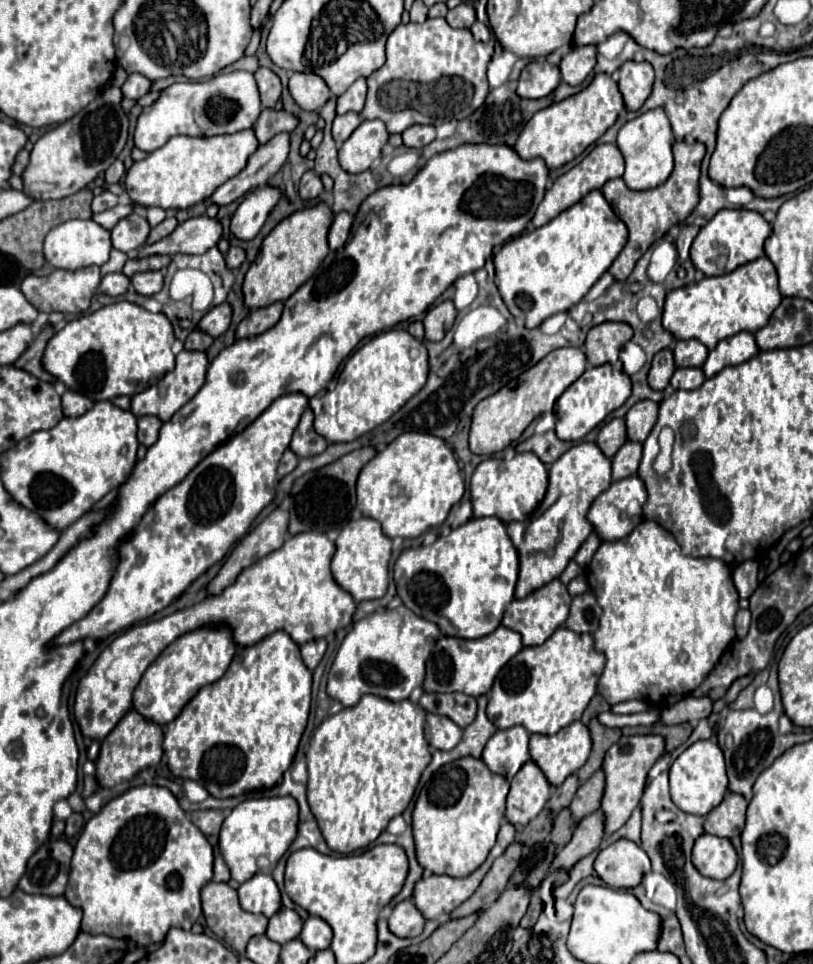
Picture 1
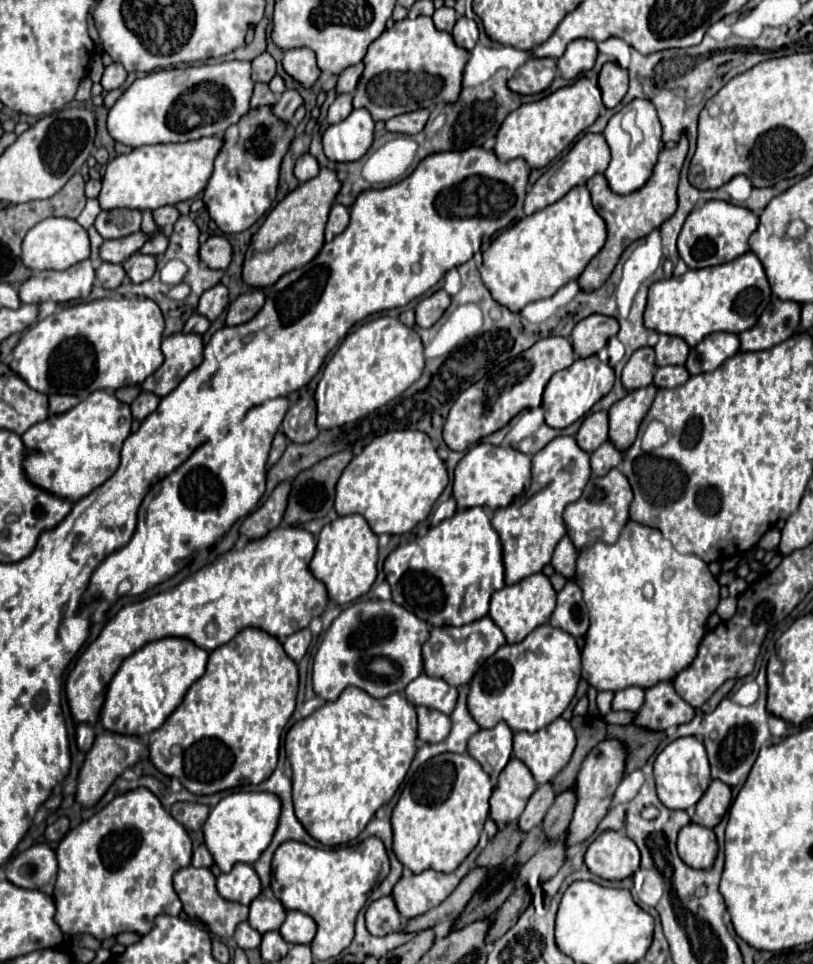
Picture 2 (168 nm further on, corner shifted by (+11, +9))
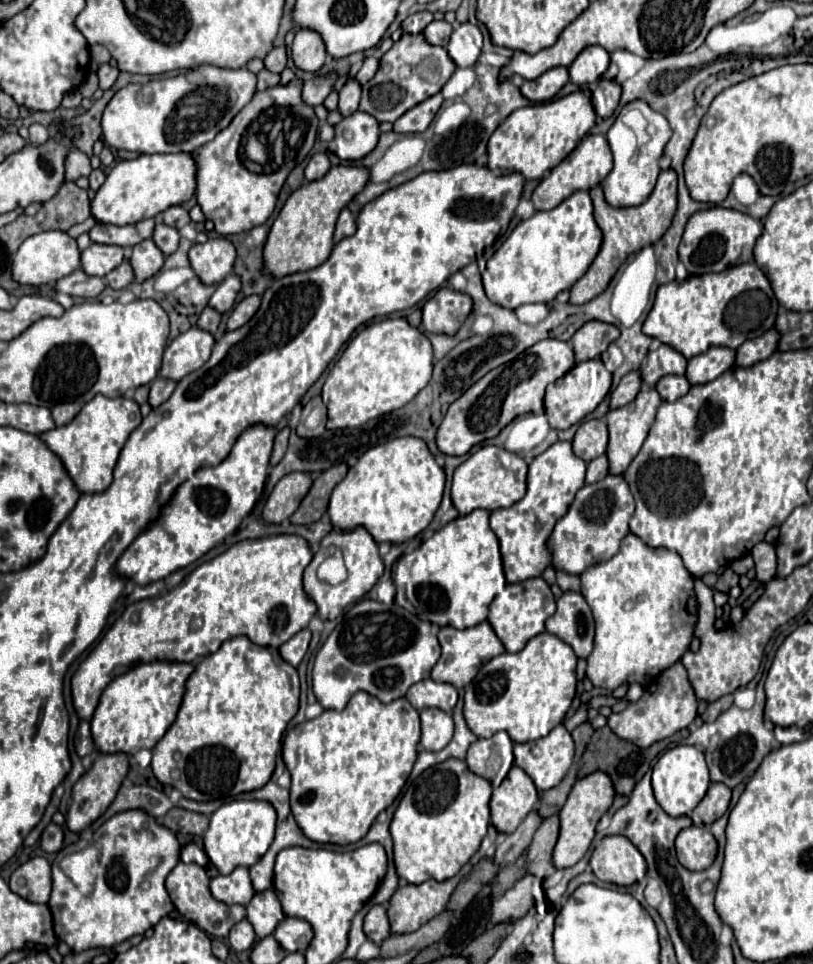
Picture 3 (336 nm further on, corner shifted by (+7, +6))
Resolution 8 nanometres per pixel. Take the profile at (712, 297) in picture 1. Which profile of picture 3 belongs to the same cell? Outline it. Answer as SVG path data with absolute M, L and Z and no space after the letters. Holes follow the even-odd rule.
M757 263L729 267L721 273L691 275L685 281L671 281L657 289L653 309L649 311L643 333L677 349L687 359L707 351L711 345L737 349L743 341L763 335L775 325L779 303L771 283Z

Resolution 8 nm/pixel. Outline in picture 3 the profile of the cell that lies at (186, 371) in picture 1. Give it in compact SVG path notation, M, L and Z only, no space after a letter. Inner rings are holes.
M191 327L189 331L177 335L165 349L159 377L179 383L185 375L205 365L213 343L213 335L199 327Z

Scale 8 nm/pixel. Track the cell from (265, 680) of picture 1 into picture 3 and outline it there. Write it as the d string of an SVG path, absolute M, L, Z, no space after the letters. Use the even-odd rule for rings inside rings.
M245 635L225 641L219 651L203 657L187 681L187 691L175 723L153 747L151 769L159 783L177 787L193 801L213 801L261 789L273 775L275 757L287 723L299 709L299 675L275 649L255 645Z

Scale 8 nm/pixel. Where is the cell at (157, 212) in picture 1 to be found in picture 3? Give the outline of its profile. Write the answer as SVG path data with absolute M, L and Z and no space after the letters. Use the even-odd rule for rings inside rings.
M155 219L155 231L151 239L165 255L171 255L179 245L179 231L175 227L165 225L161 219Z

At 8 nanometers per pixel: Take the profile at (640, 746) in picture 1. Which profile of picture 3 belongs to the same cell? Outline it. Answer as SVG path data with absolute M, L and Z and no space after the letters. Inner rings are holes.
M595 771L595 773L579 779L573 785L567 803L563 805L563 809L559 813L561 833L559 833L559 841L555 845L555 853L553 853L555 867L571 867L587 853L587 849L595 837L595 827L597 827L599 819L603 817L603 813L611 807L613 797L615 797L615 787L613 787L611 777L605 771Z

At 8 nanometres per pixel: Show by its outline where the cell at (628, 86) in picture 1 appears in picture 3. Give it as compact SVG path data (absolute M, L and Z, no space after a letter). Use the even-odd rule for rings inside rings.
M601 79L597 83L597 89L591 93L591 101L599 117L611 117L619 105L619 99L621 85L617 85L613 79Z

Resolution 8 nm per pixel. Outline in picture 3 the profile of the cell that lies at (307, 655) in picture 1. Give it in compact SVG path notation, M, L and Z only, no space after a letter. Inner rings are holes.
M301 629L295 637L291 637L287 643L283 643L279 647L279 653L281 653L281 657L287 663L291 663L293 667L297 667L301 663L303 655L305 655L307 647L309 647L309 641L311 641L311 631L309 629Z

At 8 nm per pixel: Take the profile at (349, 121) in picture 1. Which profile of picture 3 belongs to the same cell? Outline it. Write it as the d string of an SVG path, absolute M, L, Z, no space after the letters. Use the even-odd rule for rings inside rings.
M355 79L353 81L347 81L343 85L343 89L339 91L339 107L337 107L337 111L343 117L349 117L351 113L357 111L359 99L361 99L361 85Z

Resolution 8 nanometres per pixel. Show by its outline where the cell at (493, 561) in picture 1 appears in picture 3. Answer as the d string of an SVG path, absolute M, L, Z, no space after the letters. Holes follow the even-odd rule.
M475 509L469 515L459 515L451 523L447 523L443 529L435 531L433 537L429 537L421 547L415 551L403 555L395 567L393 573L397 595L395 603L407 609L409 613L415 613L419 619L435 623L439 627L451 625L455 629L467 629L487 619L489 605L495 599L499 591L505 589L505 573L501 563L501 551L499 551L499 539L489 527L489 511Z

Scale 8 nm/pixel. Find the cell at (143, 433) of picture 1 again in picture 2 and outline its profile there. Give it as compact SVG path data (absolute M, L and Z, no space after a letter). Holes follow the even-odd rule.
M141 392L133 404L131 404L131 412L133 412L133 418L137 420L143 420L145 416L149 416L157 406L159 406L159 396L151 394L151 392Z

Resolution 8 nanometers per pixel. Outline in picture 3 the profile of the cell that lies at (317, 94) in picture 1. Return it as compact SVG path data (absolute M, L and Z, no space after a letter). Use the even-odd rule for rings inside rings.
M299 29L291 47L291 57L295 67L309 71L309 73L317 73L323 63L325 63L325 45L323 39L309 29Z

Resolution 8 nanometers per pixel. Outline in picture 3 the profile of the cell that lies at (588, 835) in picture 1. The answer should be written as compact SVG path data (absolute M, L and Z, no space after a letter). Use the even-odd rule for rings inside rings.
M527 873L509 891L505 891L503 897L495 899L491 907L491 923L523 917L533 907L531 885L533 885L533 875Z

